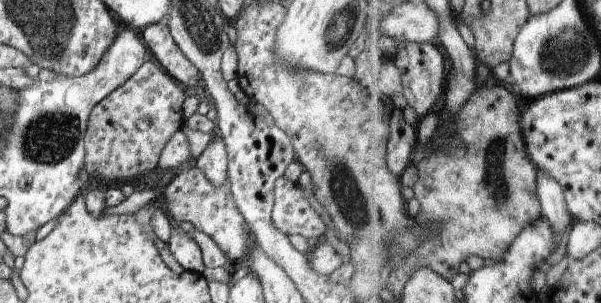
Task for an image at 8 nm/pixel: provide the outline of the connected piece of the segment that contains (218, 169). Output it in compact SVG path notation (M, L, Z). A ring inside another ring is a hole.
M217 133L199 156L197 166L214 185L221 186L227 180L228 154L226 144Z

